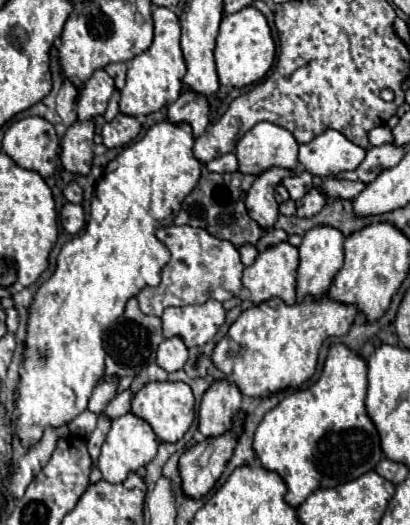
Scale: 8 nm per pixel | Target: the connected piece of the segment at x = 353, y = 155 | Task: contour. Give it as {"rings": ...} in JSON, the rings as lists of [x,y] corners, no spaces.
{"rings":[[[327,129],[299,147],[301,167],[319,177],[335,177],[341,171],[353,171],[363,157],[365,149],[335,129]]]}

